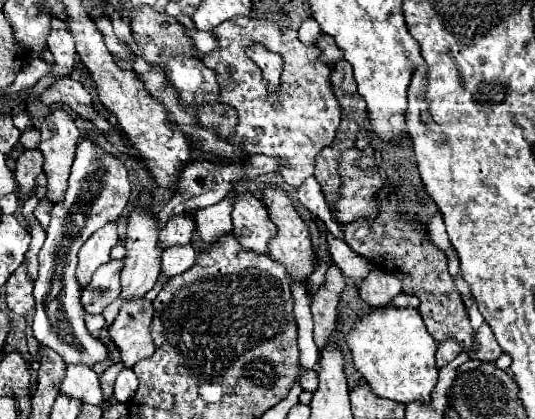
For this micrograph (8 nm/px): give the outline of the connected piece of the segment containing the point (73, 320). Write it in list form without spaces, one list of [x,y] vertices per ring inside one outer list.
[[[85,134],[77,146],[65,198],[51,208],[51,222],[47,228],[47,240],[39,252],[39,276],[33,290],[37,300],[33,336],[39,344],[55,350],[65,364],[85,364],[93,368],[107,360],[105,344],[99,338],[93,338],[85,326],[87,312],[81,304],[83,288],[77,284],[75,276],[77,252],[95,230],[99,230],[105,222],[119,218],[129,194],[131,184],[123,160],[101,148],[91,134]]]

